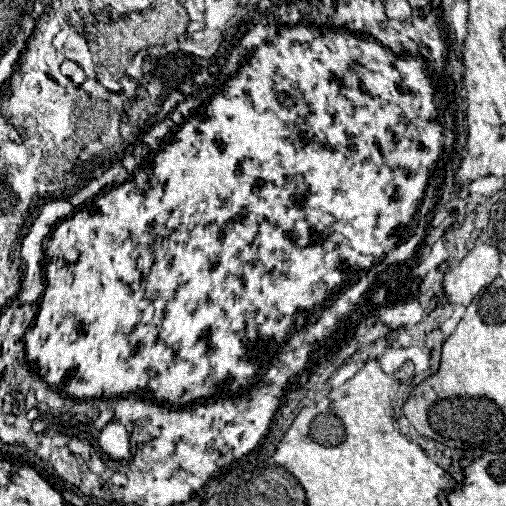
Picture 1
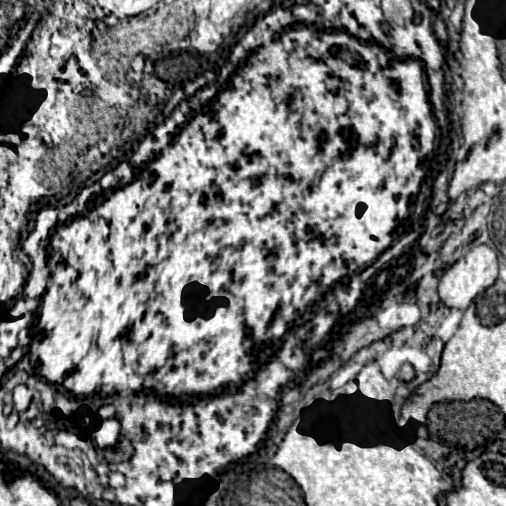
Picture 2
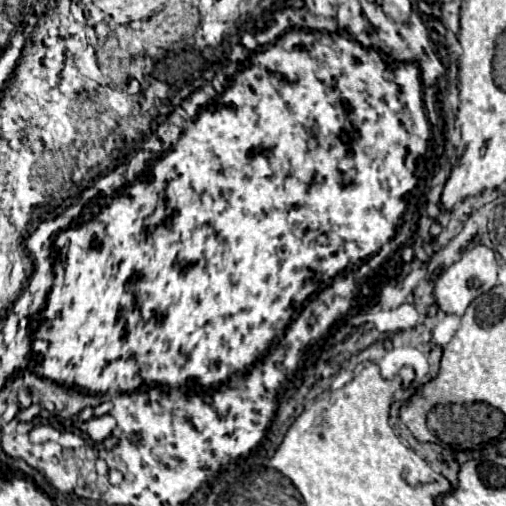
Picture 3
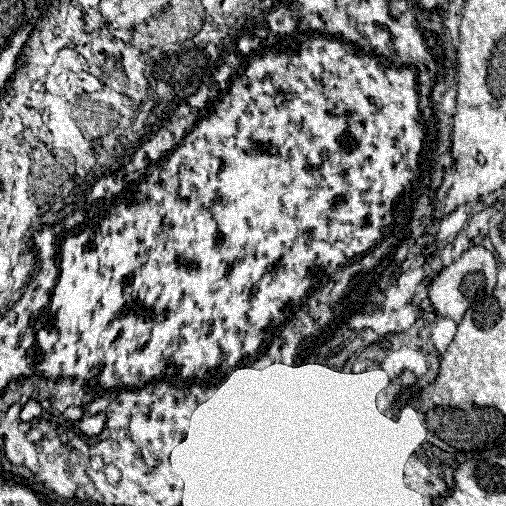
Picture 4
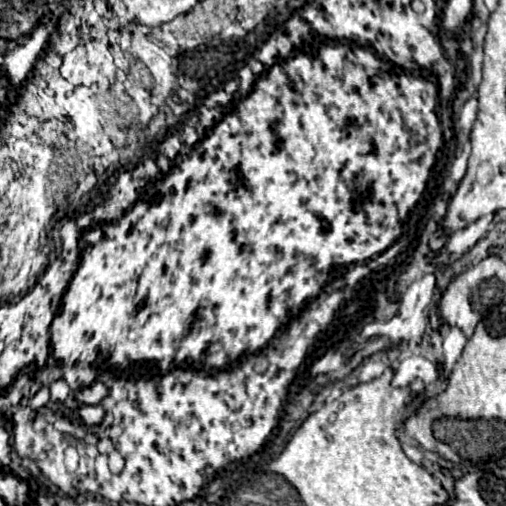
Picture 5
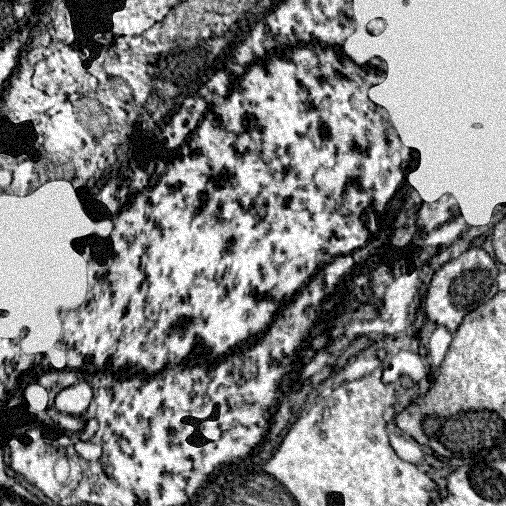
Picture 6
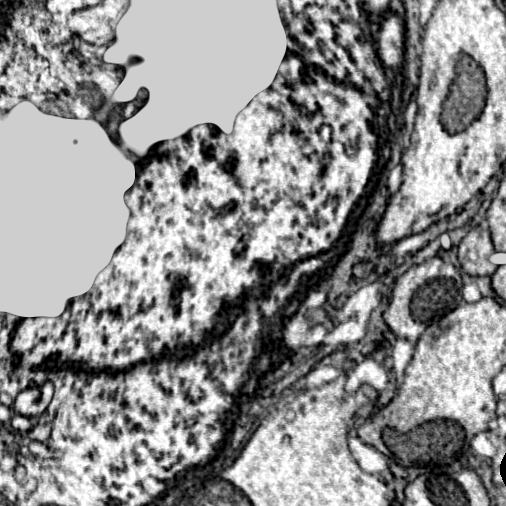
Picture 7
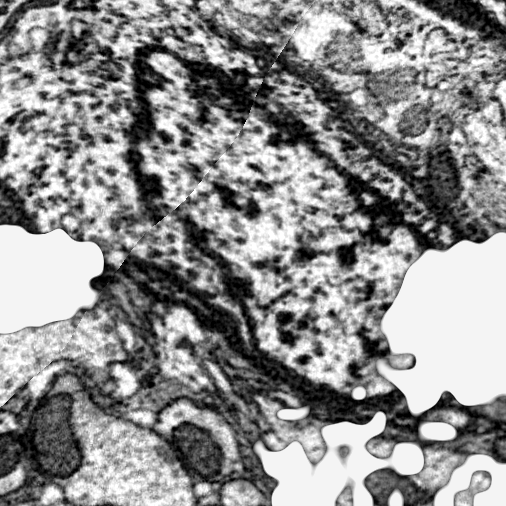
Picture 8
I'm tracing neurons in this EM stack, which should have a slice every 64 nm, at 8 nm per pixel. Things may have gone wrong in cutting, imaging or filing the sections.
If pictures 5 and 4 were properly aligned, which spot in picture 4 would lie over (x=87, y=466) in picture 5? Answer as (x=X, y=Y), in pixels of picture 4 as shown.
(x=81, y=475)

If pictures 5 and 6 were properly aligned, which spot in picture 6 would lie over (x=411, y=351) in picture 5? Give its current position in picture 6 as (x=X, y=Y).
(x=399, y=345)

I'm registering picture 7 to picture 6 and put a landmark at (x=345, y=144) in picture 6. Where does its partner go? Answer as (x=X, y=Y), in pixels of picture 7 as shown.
(x=312, y=150)

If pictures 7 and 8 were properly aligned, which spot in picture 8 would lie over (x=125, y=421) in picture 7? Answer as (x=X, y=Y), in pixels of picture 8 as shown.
(x=77, y=156)

